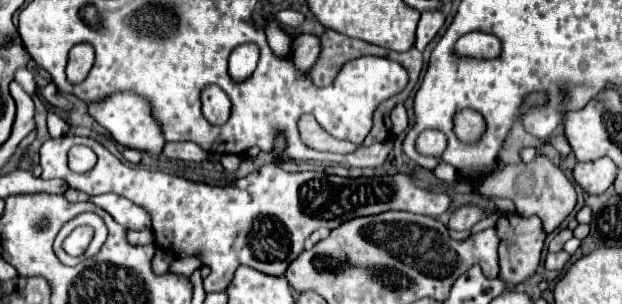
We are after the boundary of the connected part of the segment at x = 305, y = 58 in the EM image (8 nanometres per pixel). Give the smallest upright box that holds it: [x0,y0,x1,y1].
[291,35,319,69]

